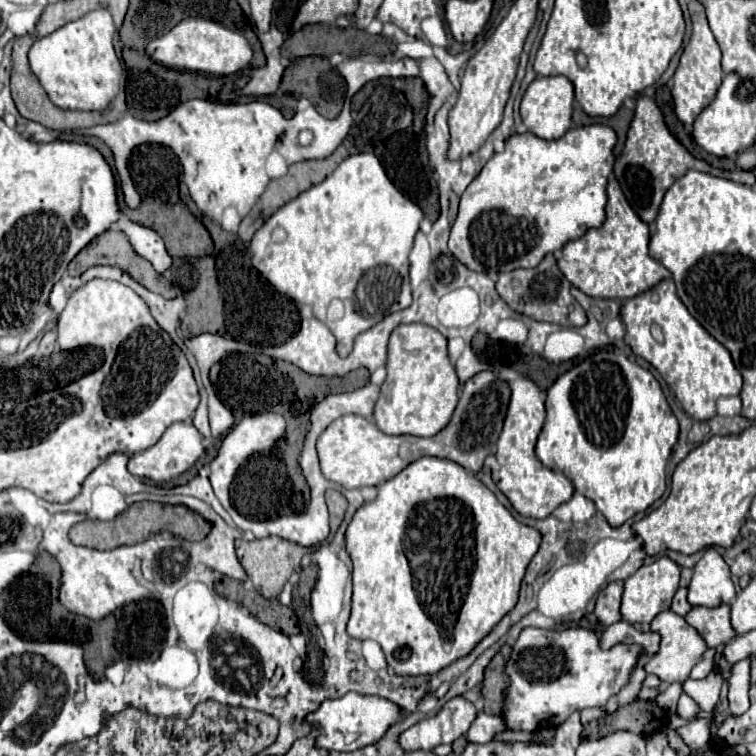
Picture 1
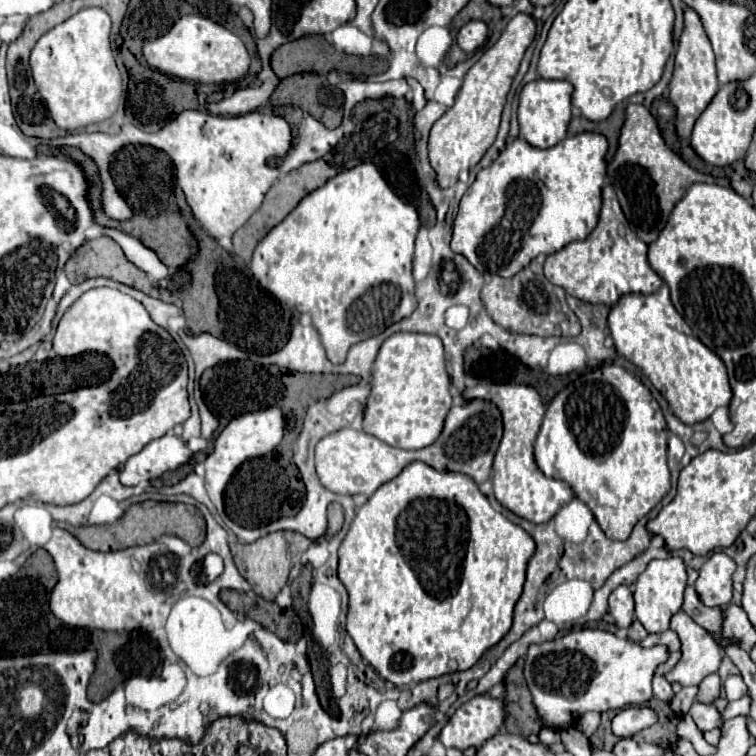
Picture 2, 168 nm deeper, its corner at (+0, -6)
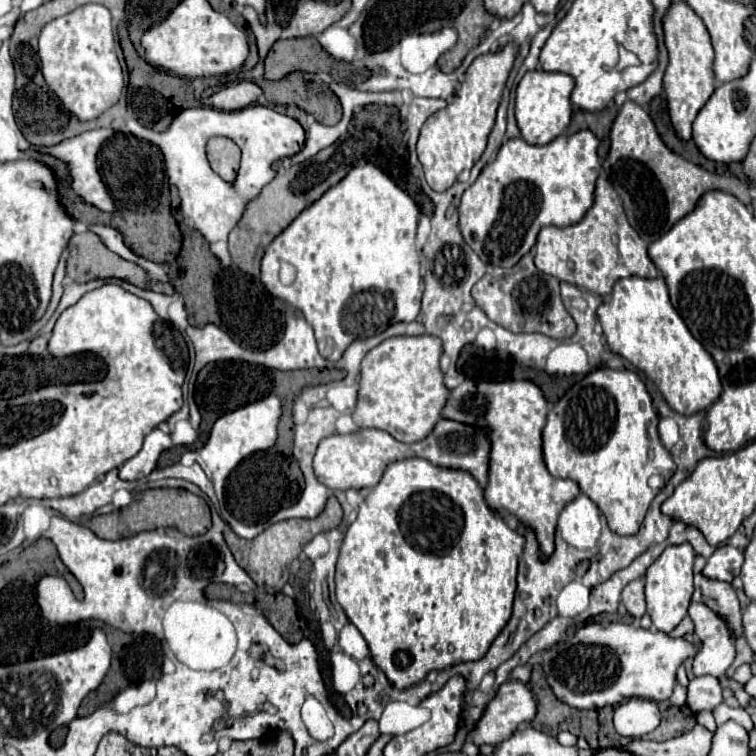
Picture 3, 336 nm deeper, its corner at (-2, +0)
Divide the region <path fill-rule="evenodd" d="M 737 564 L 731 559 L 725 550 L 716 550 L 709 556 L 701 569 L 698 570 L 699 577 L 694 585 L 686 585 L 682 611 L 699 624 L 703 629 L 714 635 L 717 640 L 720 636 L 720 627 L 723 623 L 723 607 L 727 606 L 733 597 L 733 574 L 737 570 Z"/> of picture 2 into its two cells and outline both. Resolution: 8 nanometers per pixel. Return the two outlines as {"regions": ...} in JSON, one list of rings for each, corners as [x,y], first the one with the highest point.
{"regions":[[[[716,550],[709,556],[698,570],[699,577],[694,584],[703,605],[725,607],[731,602],[734,593],[732,577],[737,568],[725,550]]],[[[686,585],[683,605],[680,611],[690,616],[703,629],[712,633],[716,640],[719,639],[720,627],[723,623],[723,607],[711,608],[703,605],[699,600],[694,585]]]]}

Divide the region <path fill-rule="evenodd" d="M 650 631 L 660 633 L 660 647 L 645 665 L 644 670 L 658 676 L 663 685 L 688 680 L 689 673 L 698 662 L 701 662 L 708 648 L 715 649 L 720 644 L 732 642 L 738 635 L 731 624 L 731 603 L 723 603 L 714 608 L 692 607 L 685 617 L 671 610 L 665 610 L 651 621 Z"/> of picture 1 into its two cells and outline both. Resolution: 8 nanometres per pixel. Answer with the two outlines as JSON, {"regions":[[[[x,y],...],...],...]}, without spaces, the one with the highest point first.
{"regions":[[[[731,603],[714,608],[692,607],[685,620],[697,629],[710,648],[732,642],[738,635],[731,624]]],[[[671,610],[657,614],[657,617],[650,623],[650,631],[660,633],[660,647],[645,665],[644,670],[658,676],[663,685],[683,683],[684,680],[688,680],[689,673],[698,662],[701,662],[703,655],[710,648],[697,629],[687,623],[685,617]]]]}

